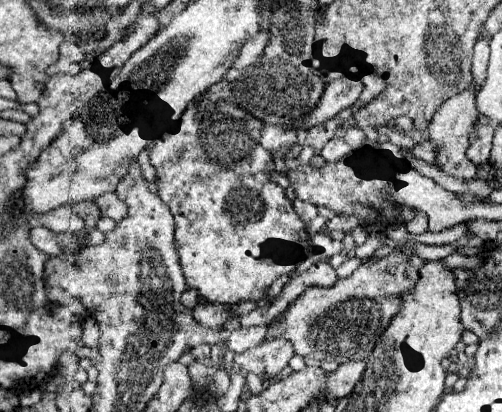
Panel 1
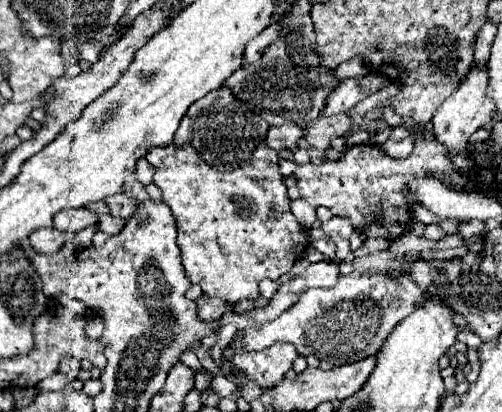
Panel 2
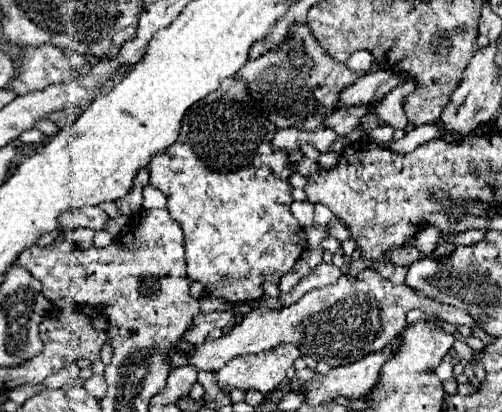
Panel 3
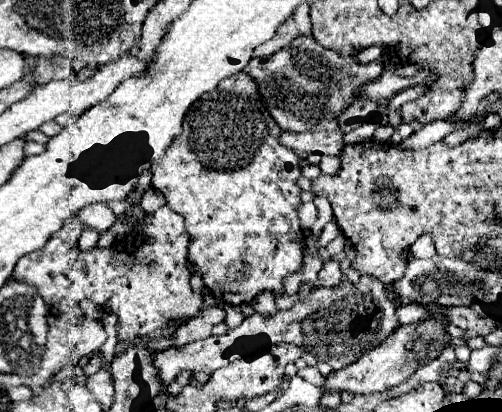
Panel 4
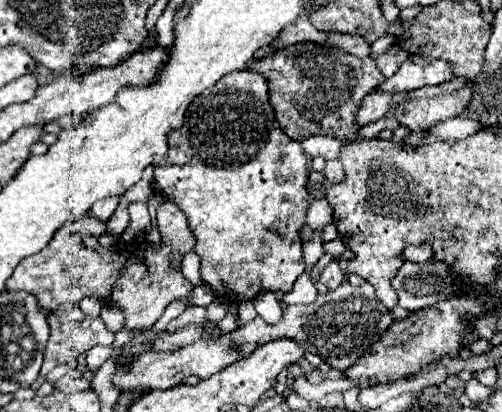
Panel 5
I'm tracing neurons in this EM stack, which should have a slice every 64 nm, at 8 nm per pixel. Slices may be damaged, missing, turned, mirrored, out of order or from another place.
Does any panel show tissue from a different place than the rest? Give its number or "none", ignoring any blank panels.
none

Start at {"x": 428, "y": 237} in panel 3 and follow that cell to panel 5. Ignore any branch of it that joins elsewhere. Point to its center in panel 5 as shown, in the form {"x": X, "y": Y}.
{"x": 416, "y": 254}

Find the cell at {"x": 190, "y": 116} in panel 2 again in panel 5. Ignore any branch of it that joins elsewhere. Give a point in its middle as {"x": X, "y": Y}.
{"x": 243, "y": 184}

